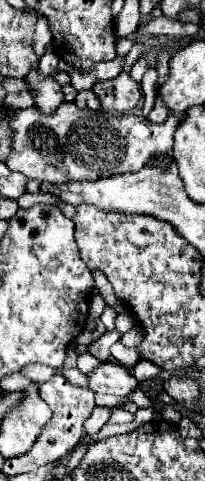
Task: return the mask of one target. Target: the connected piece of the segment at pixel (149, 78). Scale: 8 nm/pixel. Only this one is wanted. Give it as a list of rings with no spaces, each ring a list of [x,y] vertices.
[[[150,66],[142,78],[142,92],[144,92],[144,106],[142,106],[142,114],[148,116],[150,108],[154,108],[154,100],[152,94],[156,92],[156,84],[158,84],[158,72],[154,72],[154,66]]]

